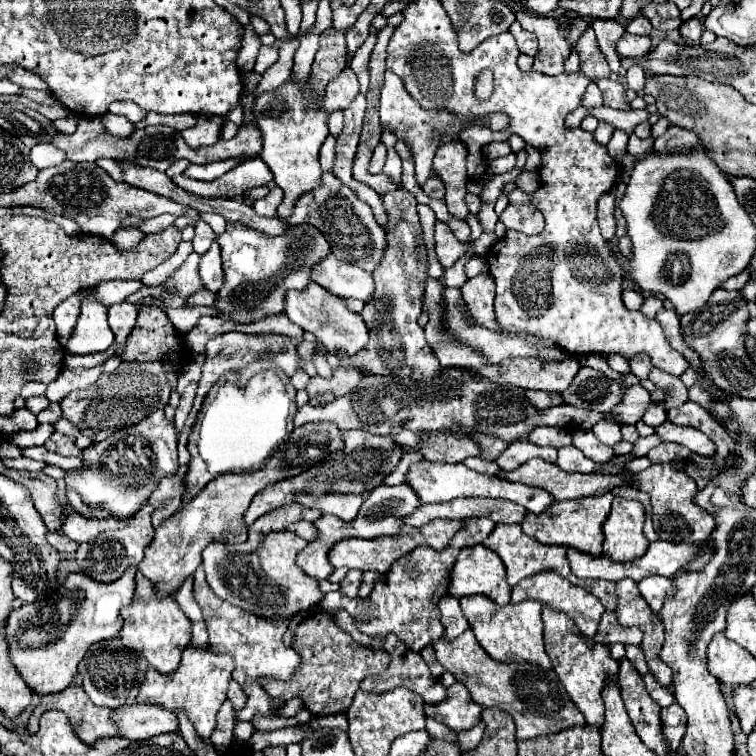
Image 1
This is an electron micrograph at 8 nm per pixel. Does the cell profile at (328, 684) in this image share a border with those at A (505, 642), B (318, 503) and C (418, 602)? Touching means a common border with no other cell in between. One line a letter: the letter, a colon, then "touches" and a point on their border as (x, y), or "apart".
A: apart
B: apart
C: touches (325, 609)

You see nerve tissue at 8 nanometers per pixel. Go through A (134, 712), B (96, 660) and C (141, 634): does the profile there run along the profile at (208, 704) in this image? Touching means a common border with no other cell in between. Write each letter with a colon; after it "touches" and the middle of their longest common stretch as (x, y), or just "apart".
A: touches (156, 705)
B: touches (141, 683)
C: touches (177, 665)

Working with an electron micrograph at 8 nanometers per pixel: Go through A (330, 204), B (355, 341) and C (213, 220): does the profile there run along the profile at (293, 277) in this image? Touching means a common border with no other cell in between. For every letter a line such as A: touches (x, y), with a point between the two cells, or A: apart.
A: touches (318, 229)
B: touches (288, 290)
C: touches (223, 229)

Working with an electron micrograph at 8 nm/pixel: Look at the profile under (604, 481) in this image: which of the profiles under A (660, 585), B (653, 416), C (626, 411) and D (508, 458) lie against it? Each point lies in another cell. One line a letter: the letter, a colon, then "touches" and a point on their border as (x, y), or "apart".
A: apart
B: apart
C: apart
D: touches (525, 462)

